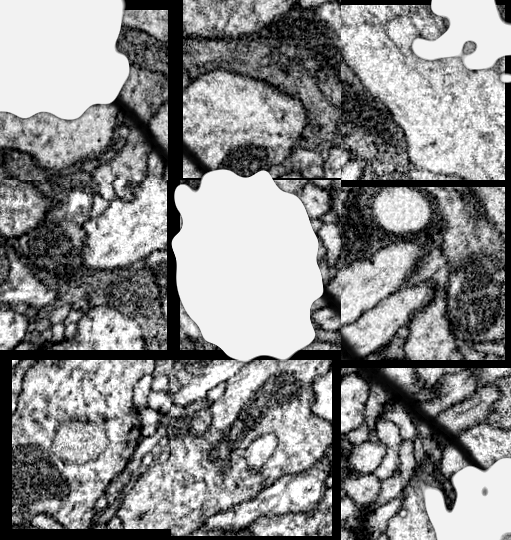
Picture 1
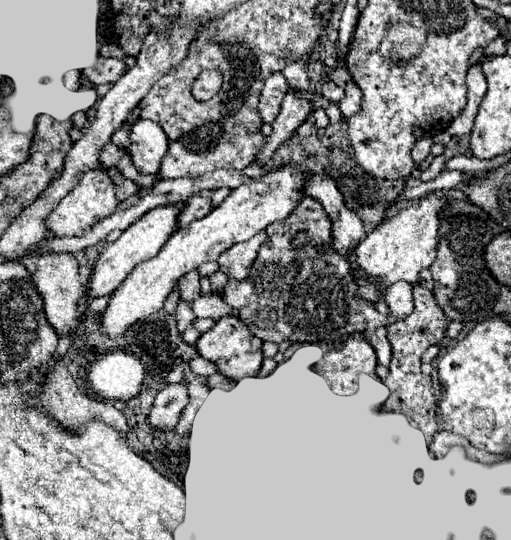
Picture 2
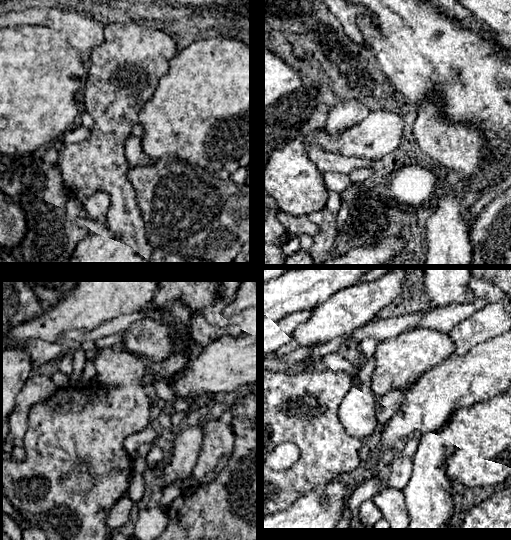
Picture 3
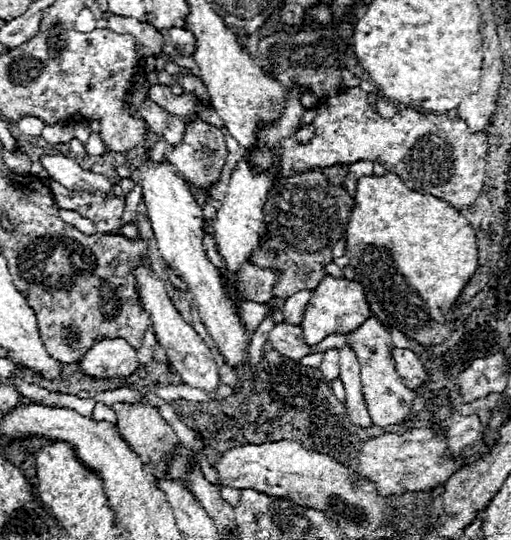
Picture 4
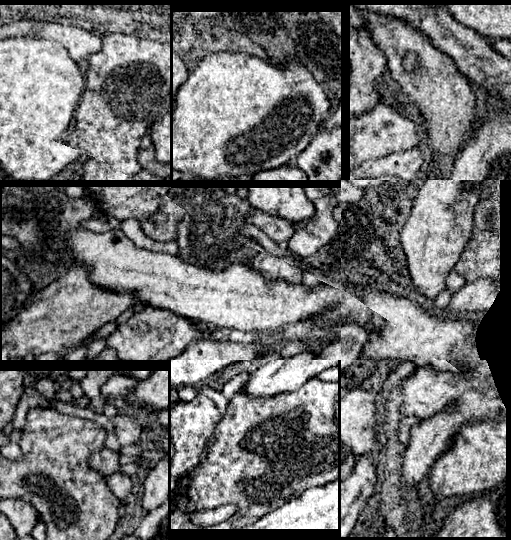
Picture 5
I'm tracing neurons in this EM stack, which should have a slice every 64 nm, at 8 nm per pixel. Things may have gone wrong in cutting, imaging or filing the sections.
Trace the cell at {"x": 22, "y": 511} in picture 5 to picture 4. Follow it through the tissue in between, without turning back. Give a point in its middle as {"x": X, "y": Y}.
{"x": 14, "y": 33}

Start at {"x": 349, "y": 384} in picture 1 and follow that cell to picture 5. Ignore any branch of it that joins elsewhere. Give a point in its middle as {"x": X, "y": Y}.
{"x": 353, "y": 416}

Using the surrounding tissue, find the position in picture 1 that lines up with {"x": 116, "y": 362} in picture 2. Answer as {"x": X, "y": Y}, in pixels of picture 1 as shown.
{"x": 399, "y": 224}

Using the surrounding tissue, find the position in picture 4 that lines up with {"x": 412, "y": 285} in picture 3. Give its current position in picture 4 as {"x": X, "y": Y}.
{"x": 222, "y": 431}

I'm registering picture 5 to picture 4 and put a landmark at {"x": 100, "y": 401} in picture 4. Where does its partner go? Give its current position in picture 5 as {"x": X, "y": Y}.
{"x": 391, "y": 431}

